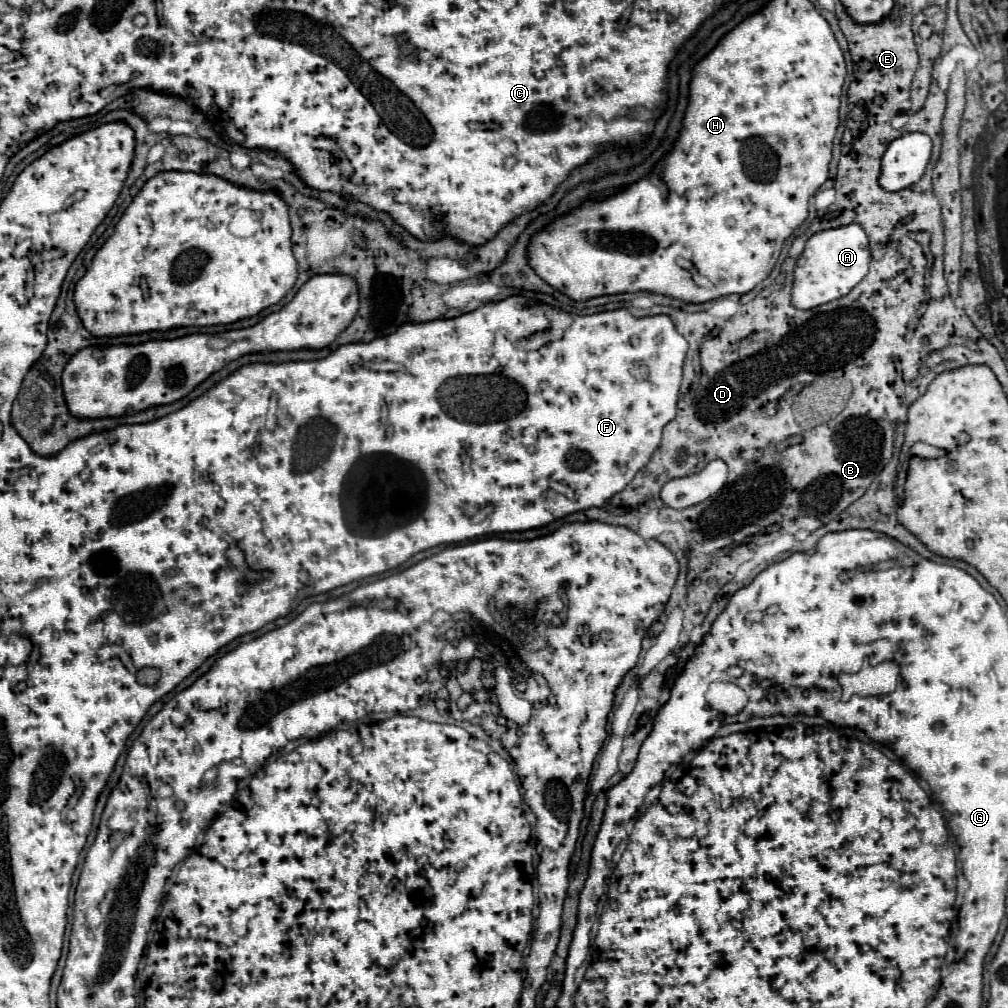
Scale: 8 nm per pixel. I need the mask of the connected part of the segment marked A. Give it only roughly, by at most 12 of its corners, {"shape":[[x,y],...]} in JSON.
{"shape":[[860,225],[814,233],[794,269],[792,305],[848,295],[868,273]]}

